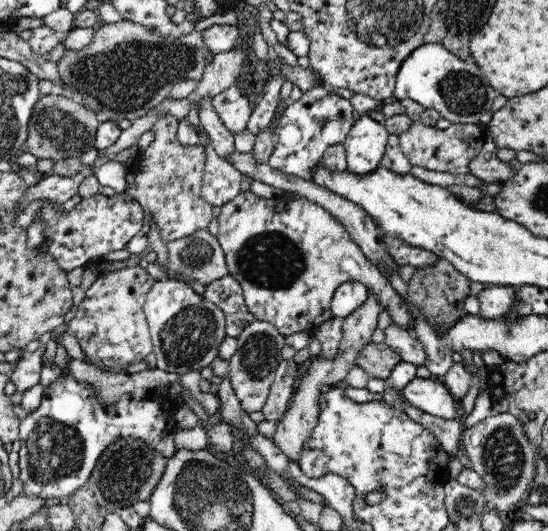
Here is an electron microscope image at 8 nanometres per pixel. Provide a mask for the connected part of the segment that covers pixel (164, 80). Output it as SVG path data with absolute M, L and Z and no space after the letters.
M124 18L116 23L106 23L95 32L88 48L66 52L58 62L61 82L77 94L72 100L85 101L83 105L97 111L99 121L137 120L160 105L177 83L185 79L202 79L209 61L209 49L201 39L201 31L207 25L211 25L209 19L203 18L195 31L177 37L175 31L162 35Z

